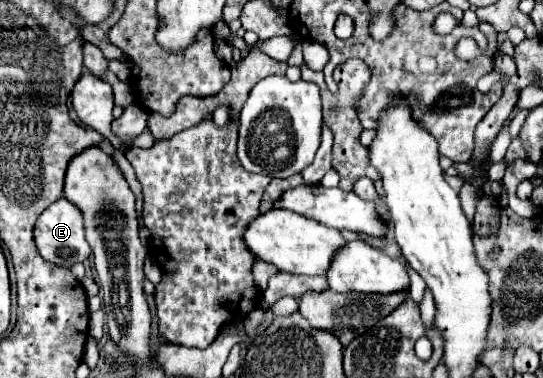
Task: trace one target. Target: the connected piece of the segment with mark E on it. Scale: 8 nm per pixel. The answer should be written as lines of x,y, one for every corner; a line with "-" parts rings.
60,198
54,202
50,208
46,208
40,218
36,220
34,226
34,240
38,252
50,260
52,264
60,264
70,268
76,262
84,262
90,256
90,246
84,238
84,224
82,224
82,214
76,206
72,206
66,198

